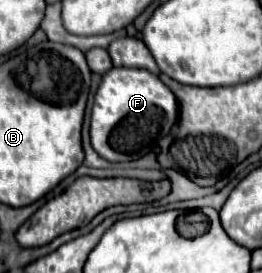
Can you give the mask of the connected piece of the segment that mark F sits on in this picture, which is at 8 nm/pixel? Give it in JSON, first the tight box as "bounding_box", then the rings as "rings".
{"bounding_box":[89,68,179,162],"rings":[[[111,68],[109,72],[103,74],[97,94],[95,94],[95,102],[91,110],[91,128],[89,128],[91,146],[101,158],[109,162],[137,160],[145,156],[147,152],[151,152],[151,148],[155,146],[159,138],[169,134],[171,126],[177,120],[177,110],[179,108],[177,108],[177,100],[173,92],[159,80],[159,76],[141,68]]]}

